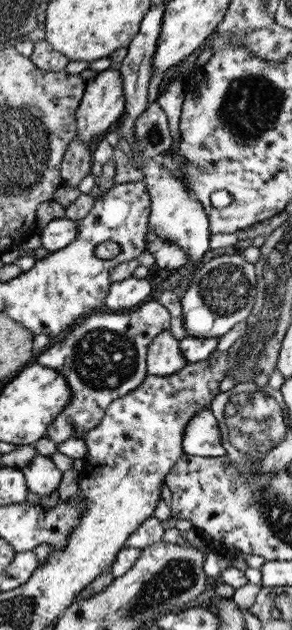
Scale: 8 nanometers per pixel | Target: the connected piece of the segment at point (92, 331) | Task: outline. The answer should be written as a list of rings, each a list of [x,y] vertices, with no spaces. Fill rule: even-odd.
[[[146,300],[135,308],[121,312],[110,312],[107,309],[97,310],[76,322],[64,334],[36,356],[35,362],[40,366],[54,369],[69,386],[71,399],[44,430],[44,437],[54,444],[70,438],[84,438],[88,430],[96,426],[105,413],[107,406],[117,398],[128,394],[136,388],[147,375],[145,354],[151,340],[161,331],[169,327],[169,312],[158,301]]]

